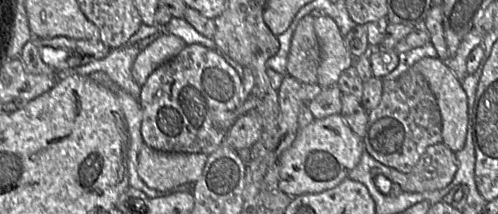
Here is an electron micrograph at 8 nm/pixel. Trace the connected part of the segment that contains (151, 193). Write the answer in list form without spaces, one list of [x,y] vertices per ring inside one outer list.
[[[97,71],[89,76],[92,80],[113,92],[124,113],[130,137],[128,159],[129,186],[141,190],[148,198],[164,197],[173,193],[190,190],[193,184],[183,184],[166,192],[159,192],[144,184],[137,172],[139,153],[145,145],[141,135],[142,109],[139,101],[120,88],[106,73]]]

